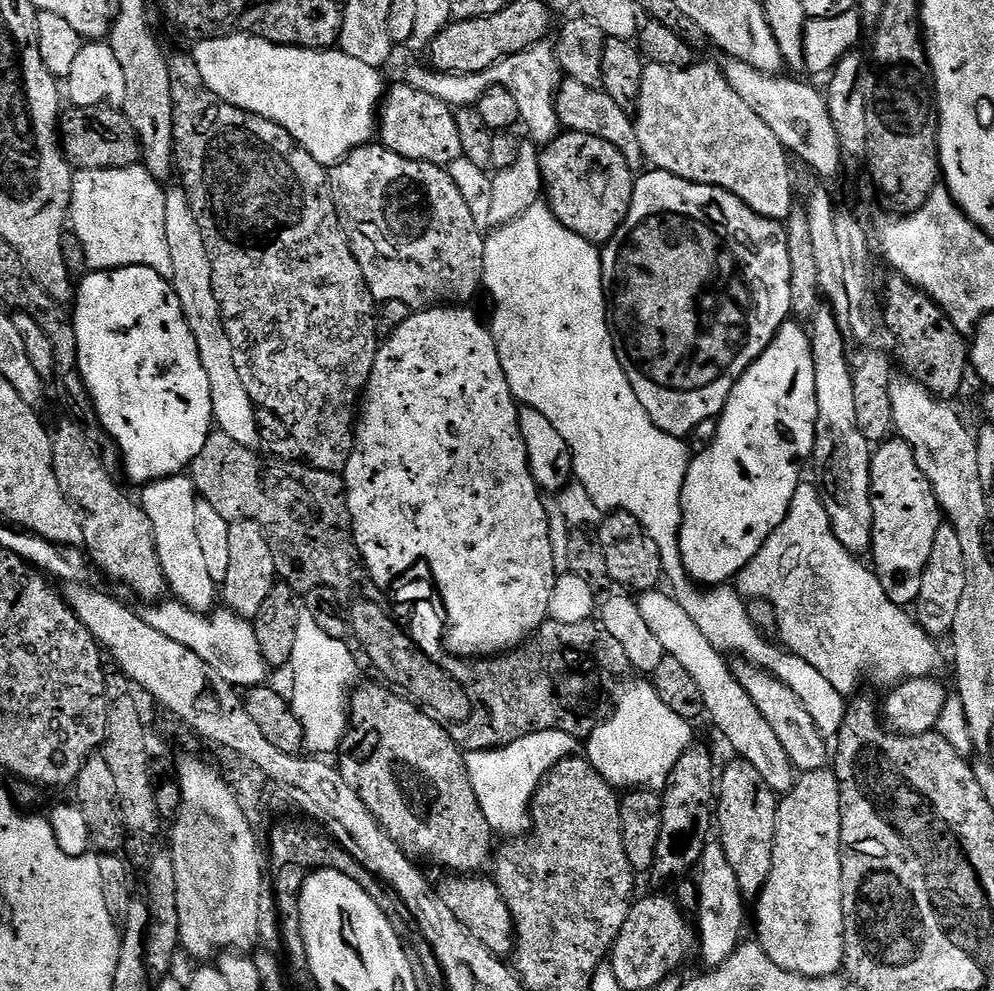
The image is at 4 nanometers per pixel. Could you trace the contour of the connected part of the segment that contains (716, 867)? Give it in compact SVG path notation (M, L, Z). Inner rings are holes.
M719 842L705 844L704 853L698 865L699 872L698 899L694 909L694 915L700 919L700 924L698 923L698 956L704 959L704 968L711 970L720 968L722 962L726 962L726 958L730 958L730 954L734 954L734 950L740 947L742 943L740 935L744 932L744 903L746 903L746 897L744 891L738 886L738 878L735 877L734 870L726 858L726 850Z

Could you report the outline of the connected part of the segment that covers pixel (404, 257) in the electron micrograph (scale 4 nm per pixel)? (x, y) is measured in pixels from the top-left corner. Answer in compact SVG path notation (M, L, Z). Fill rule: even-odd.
M369 142L362 148L356 148L339 164L331 165L328 182L332 185L332 200L336 203L336 213L348 239L350 250L354 254L358 266L362 266L362 274L366 278L373 300L383 302L393 299L404 302L411 310L423 310L441 306L464 306L472 302L468 300L475 298L476 291L481 291L484 282L484 241L486 236L485 233L480 233L480 228L476 225L476 216L472 213L472 208L468 205L463 190L444 172L447 171L439 164L427 164L421 160L407 160L394 154L379 142Z

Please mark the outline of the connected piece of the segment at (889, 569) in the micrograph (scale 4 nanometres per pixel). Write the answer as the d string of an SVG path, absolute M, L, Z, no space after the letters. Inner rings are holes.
M889 438L879 445L872 454L872 546L870 549L871 567L874 569L882 590L886 590L886 598L897 606L907 609L915 605L918 594L922 590L922 574L926 570L926 562L930 562L930 550L934 550L934 534L938 534L942 523L940 503L936 501L934 490L918 470L918 462L914 458L914 450L905 440Z

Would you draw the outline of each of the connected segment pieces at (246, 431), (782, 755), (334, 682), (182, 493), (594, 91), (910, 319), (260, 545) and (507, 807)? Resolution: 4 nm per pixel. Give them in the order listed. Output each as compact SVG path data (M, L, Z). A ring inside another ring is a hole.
M169 187L164 194L166 246L170 246L172 267L170 283L182 306L182 314L190 326L190 334L194 334L194 342L198 346L198 358L202 358L202 370L206 370L206 378L210 381L212 419L215 427L229 435L234 442L255 449L260 443L256 425L257 407L253 404L250 394L246 394L246 386L242 386L238 366L234 366L234 350L224 329L218 298L214 298L210 258L206 250L206 242L202 242L202 234L198 230L198 220L194 218L194 210L190 210L190 202L186 198L183 187L175 187L172 189Z
M660 591L646 592L639 597L638 603L642 618L646 618L646 626L650 626L650 631L658 637L658 642L662 642L664 653L678 658L678 662L682 662L682 666L694 677L694 683L702 694L707 719L712 719L713 726L728 739L729 746L736 751L733 753L739 759L750 762L750 766L762 774L766 786L770 786L772 792L783 794L790 791L798 779L798 773L786 750L782 750L778 734L774 734L770 722L762 718L762 710L754 706L754 698L750 698L750 694L742 690L738 678L734 678L725 653L706 642L702 630L694 626L694 618L690 618L690 614L678 606L675 596Z
M302 614L298 618L298 634L294 637L291 668L290 703L304 727L304 748L317 757L327 757L327 752L335 753L339 749L348 730L348 683L358 673L355 655L345 641L330 638L330 634L326 634L326 630L322 630L322 626L314 622L314 618Z
M181 474L167 476L165 480L153 480L151 484L143 485L141 492L144 493L138 496L138 503L152 523L165 585L171 595L190 610L211 613L218 604L218 585L214 578L210 578L198 542L198 530L194 530L194 506L198 495L191 475Z
M561 79L560 87L556 94L556 113L561 125L569 132L594 134L594 138L602 138L610 142L624 157L633 170L645 167L646 161L642 154L642 142L638 142L636 121L610 94L606 94L603 87L591 88L582 86L582 82Z
M899 274L889 275L884 292L882 324L892 331L896 343L895 359L905 368L907 375L931 392L933 396L948 402L960 392L964 375L970 372L970 348L965 337L950 322L945 312L924 292Z
M233 520L230 523L230 566L222 585L222 600L227 611L243 620L253 621L262 610L262 602L270 595L270 590L278 582L274 554L270 550L268 535L258 526L258 522Z
M542 730L526 734L526 738L518 738L518 742L510 742L505 748L465 753L467 776L493 833L501 832L504 838L520 838L531 829L530 809L538 786L558 762L577 755L576 744L577 737L569 732Z

